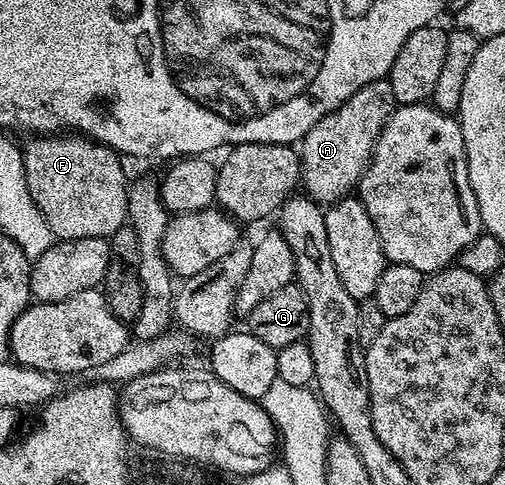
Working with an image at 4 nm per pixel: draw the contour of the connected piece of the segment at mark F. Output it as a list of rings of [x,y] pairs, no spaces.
[[[79,133],[57,143],[32,143],[22,150],[30,197],[57,240],[108,239],[125,226],[130,183],[124,180],[124,167],[117,152]]]

